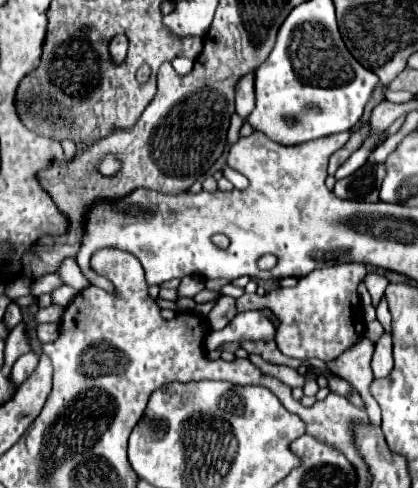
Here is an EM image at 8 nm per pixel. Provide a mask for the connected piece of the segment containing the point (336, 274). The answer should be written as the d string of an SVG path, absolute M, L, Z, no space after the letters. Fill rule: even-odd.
M342 263L342 265L334 265L334 267L324 267L324 269L316 269L310 275L302 277L298 281L296 287L292 289L274 289L270 291L262 301L257 293L245 293L242 297L236 300L236 307L238 312L249 310L261 310L264 308L270 309L280 325L278 325L278 349L294 359L322 359L322 361L334 361L338 359L344 351L352 349L360 337L364 335L364 309L362 309L362 301L358 295L358 285L366 275L366 267L362 263Z

